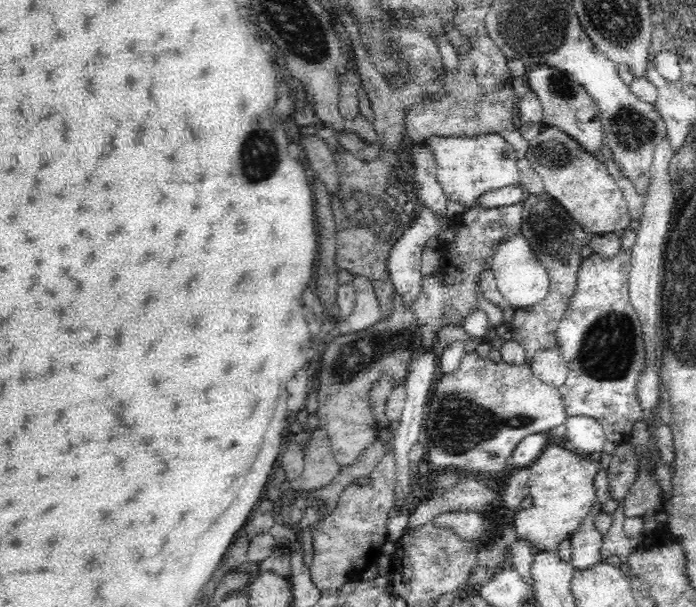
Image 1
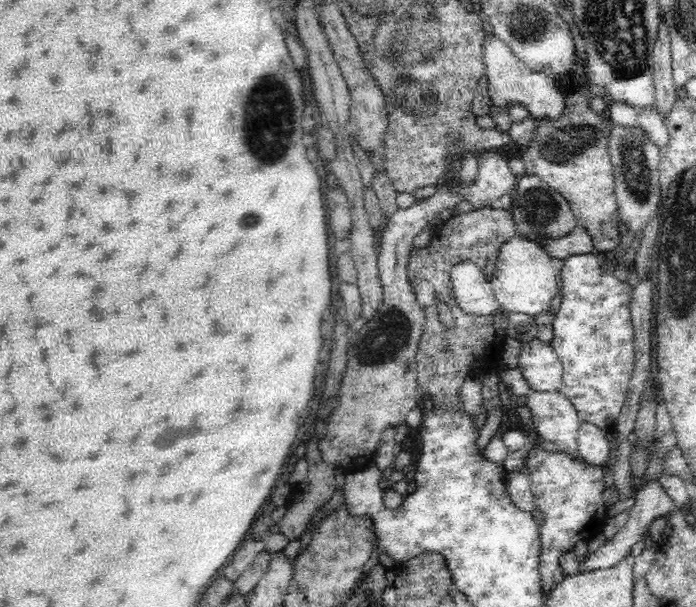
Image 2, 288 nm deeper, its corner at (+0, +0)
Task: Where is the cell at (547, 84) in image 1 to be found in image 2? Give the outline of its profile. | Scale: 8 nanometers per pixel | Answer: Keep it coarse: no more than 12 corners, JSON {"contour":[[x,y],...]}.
{"contour":[[496,34],[484,66],[496,108],[522,104],[532,118],[558,120],[568,96],[532,72]]}

